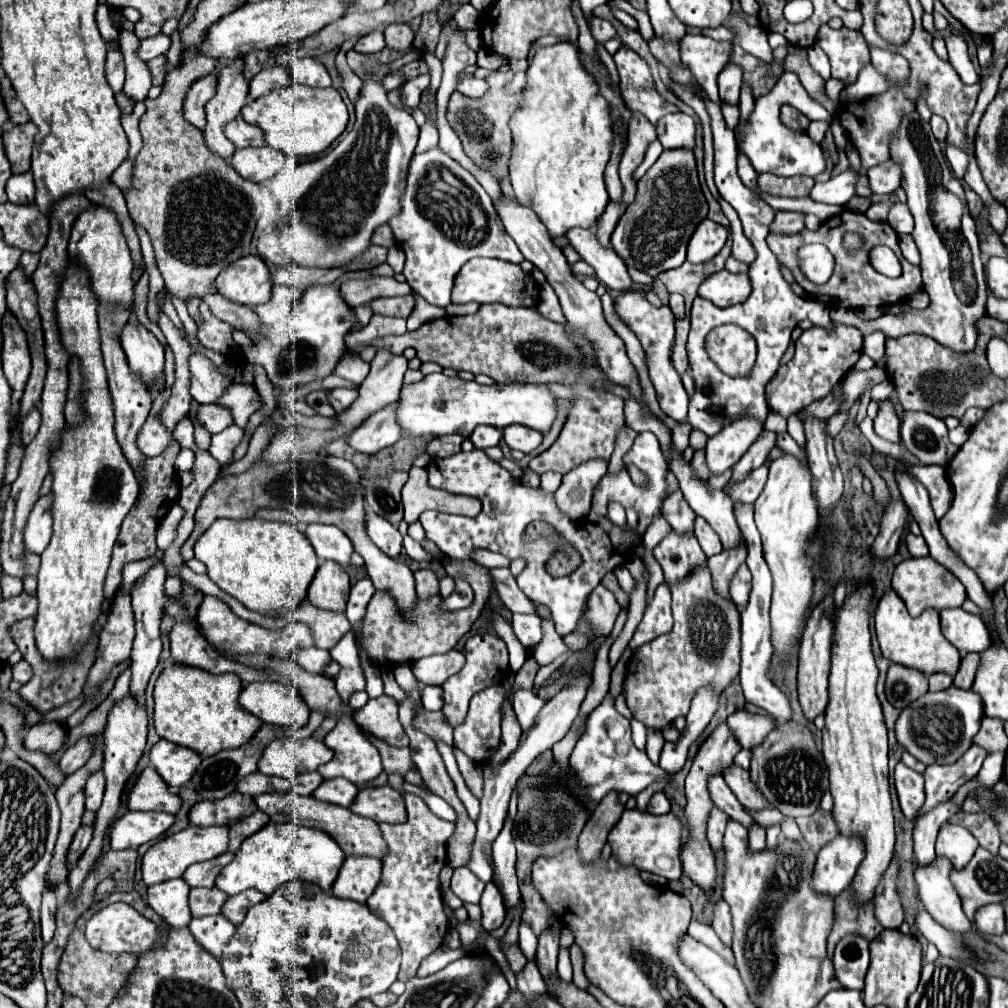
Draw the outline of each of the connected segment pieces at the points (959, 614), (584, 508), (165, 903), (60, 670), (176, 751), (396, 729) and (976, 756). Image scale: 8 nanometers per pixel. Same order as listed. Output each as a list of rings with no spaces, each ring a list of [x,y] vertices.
[[[946,608],[940,612],[944,636],[962,652],[984,652],[992,640],[986,624],[980,616],[962,608]]]
[[[588,460],[586,464],[580,464],[562,478],[562,484],[554,494],[554,500],[558,508],[562,508],[566,516],[570,516],[570,520],[582,520],[582,516],[590,512],[594,484],[602,480],[602,474],[606,474],[606,462]]]
[[[166,880],[162,884],[154,884],[148,888],[148,906],[160,914],[172,928],[186,928],[192,920],[188,908],[188,892],[190,886],[178,880]]]
[[[32,618],[32,620],[22,620],[22,622],[18,622],[18,624],[12,626],[12,636],[14,636],[14,642],[18,644],[18,650],[22,652],[24,660],[30,662],[32,668],[34,668],[32,680],[30,680],[28,684],[24,684],[24,686],[18,690],[18,694],[20,694],[34,710],[38,710],[40,714],[44,714],[44,712],[48,712],[48,710],[52,710],[52,708],[58,708],[58,706],[62,706],[62,704],[66,704],[66,702],[70,702],[70,700],[74,700],[74,698],[80,696],[82,686],[84,686],[84,682],[86,682],[86,672],[90,670],[90,666],[92,666],[92,662],[94,662],[94,654],[96,654],[96,646],[98,646],[98,632],[100,632],[102,622],[104,622],[104,620],[98,620],[98,624],[96,624],[96,634],[94,634],[92,640],[86,644],[86,648],[82,650],[80,658],[74,660],[74,662],[68,662],[68,664],[66,664],[66,662],[50,664],[50,662],[46,662],[46,660],[38,654],[38,650],[36,650],[36,646],[34,646],[34,630],[32,630],[32,628],[34,628],[34,618]]]
[[[160,738],[150,750],[150,764],[158,770],[168,786],[186,784],[200,764],[198,752],[190,752],[190,748],[176,746],[164,738]]]
[[[386,694],[368,700],[364,708],[354,712],[354,720],[362,730],[386,740],[390,746],[408,746],[408,736],[398,720],[398,702]]]
[[[972,744],[970,752],[966,752],[966,756],[962,756],[962,760],[956,760],[956,764],[928,766],[924,772],[926,802],[920,808],[918,816],[922,812],[930,812],[930,808],[936,808],[942,800],[950,800],[964,782],[968,782],[970,778],[974,778],[978,774],[984,758],[986,758],[986,752],[980,746]]]

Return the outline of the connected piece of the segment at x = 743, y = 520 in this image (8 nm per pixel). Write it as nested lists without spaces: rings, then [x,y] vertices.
[[[736,502],[734,504],[734,516],[736,516],[736,522],[738,522],[740,530],[742,530],[744,540],[746,540],[746,548],[748,548],[746,564],[748,564],[752,576],[754,576],[752,592],[750,592],[750,602],[740,612],[740,616],[742,616],[742,664],[740,664],[742,690],[744,690],[746,702],[764,708],[770,714],[774,714],[778,720],[786,722],[786,720],[790,720],[790,714],[792,714],[788,698],[778,690],[778,686],[774,686],[774,682],[770,678],[772,644],[770,644],[770,616],[768,616],[768,608],[770,608],[770,596],[772,596],[772,576],[770,576],[770,570],[766,566],[766,560],[762,558],[760,534],[758,534],[756,524],[754,524],[754,506],[752,504]]]

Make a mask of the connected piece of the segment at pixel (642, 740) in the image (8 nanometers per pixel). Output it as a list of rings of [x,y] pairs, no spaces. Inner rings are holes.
[[[634,718],[630,720],[630,724],[632,724],[632,740],[634,740],[634,746],[644,752],[644,748],[646,748],[646,726],[640,724]]]

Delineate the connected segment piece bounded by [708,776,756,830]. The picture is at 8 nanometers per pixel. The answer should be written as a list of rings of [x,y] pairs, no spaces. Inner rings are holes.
[[[722,776],[710,778],[708,786],[710,786],[710,796],[712,796],[714,804],[716,804],[722,812],[726,812],[730,818],[738,820],[738,822],[740,822],[744,828],[748,828],[748,830],[756,824],[754,818],[742,808],[742,804],[738,804],[738,798],[730,792],[730,788],[726,788],[726,782],[724,782]]]

